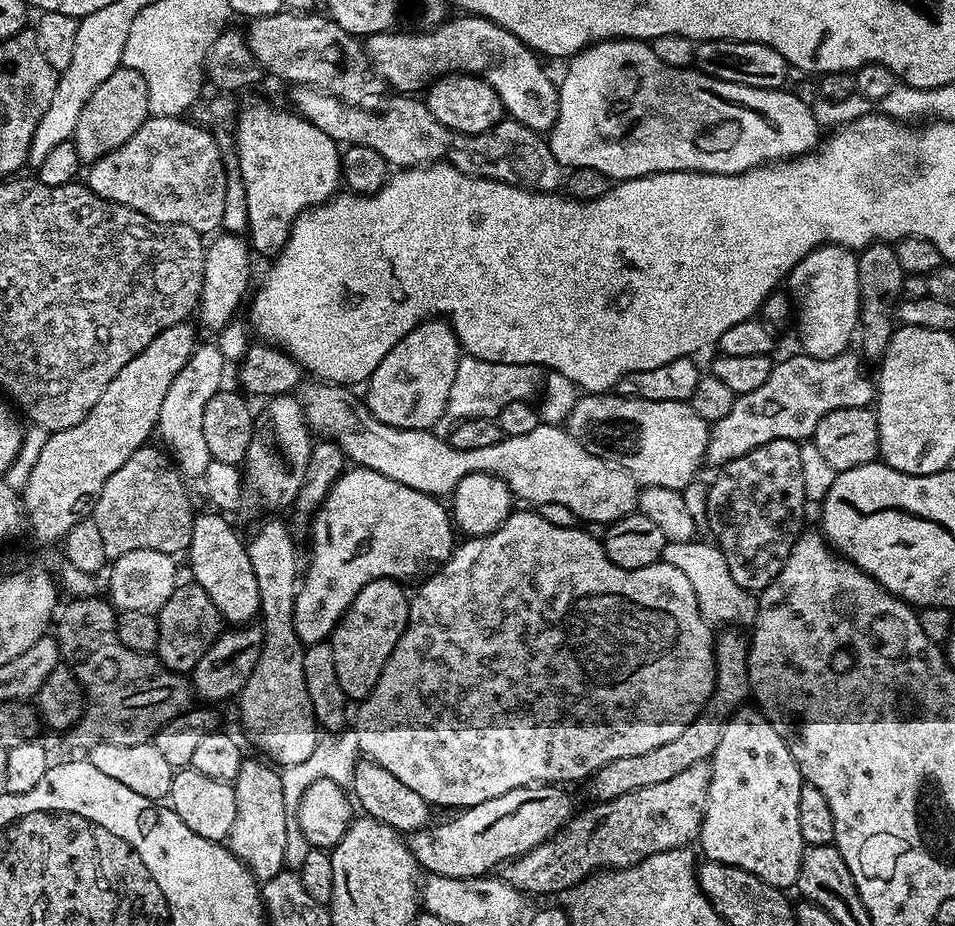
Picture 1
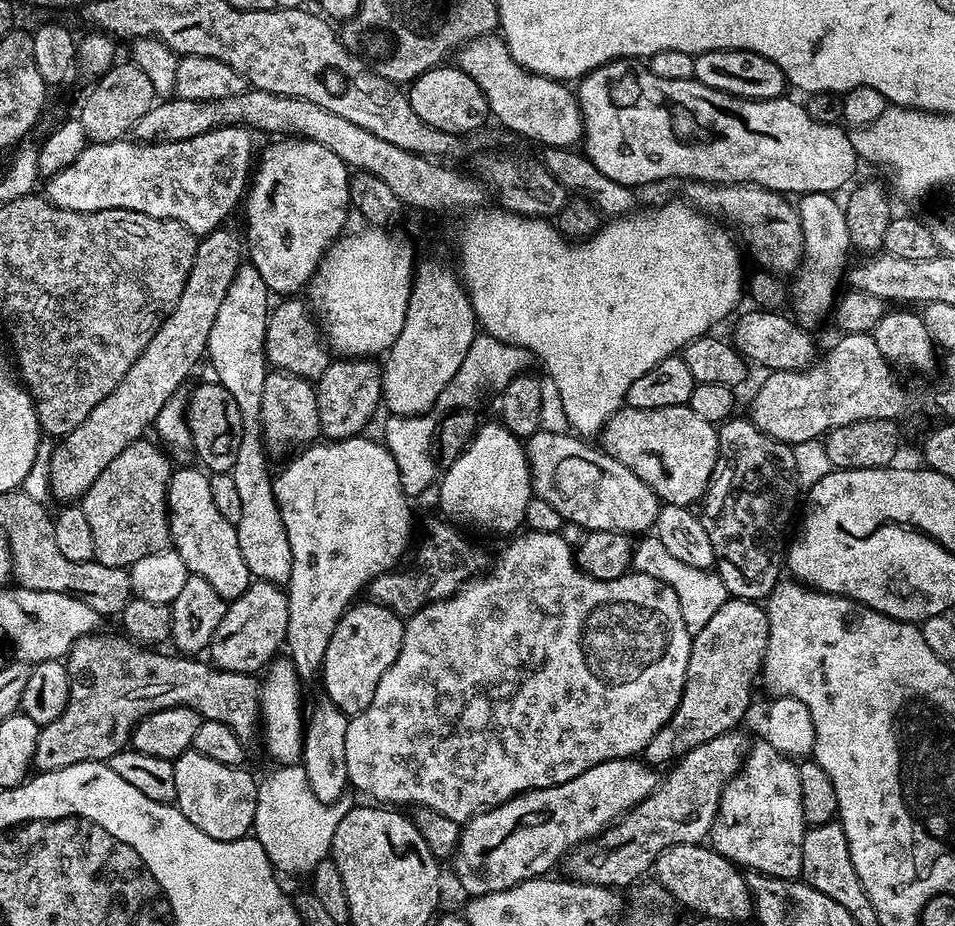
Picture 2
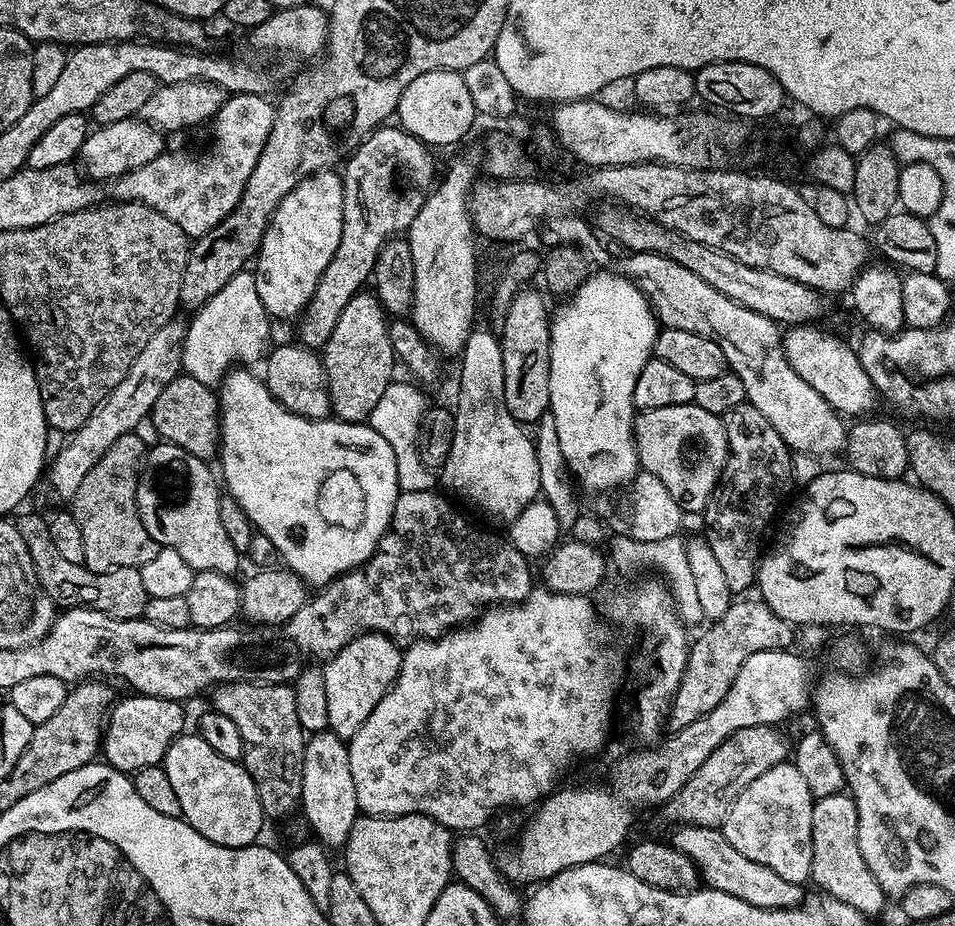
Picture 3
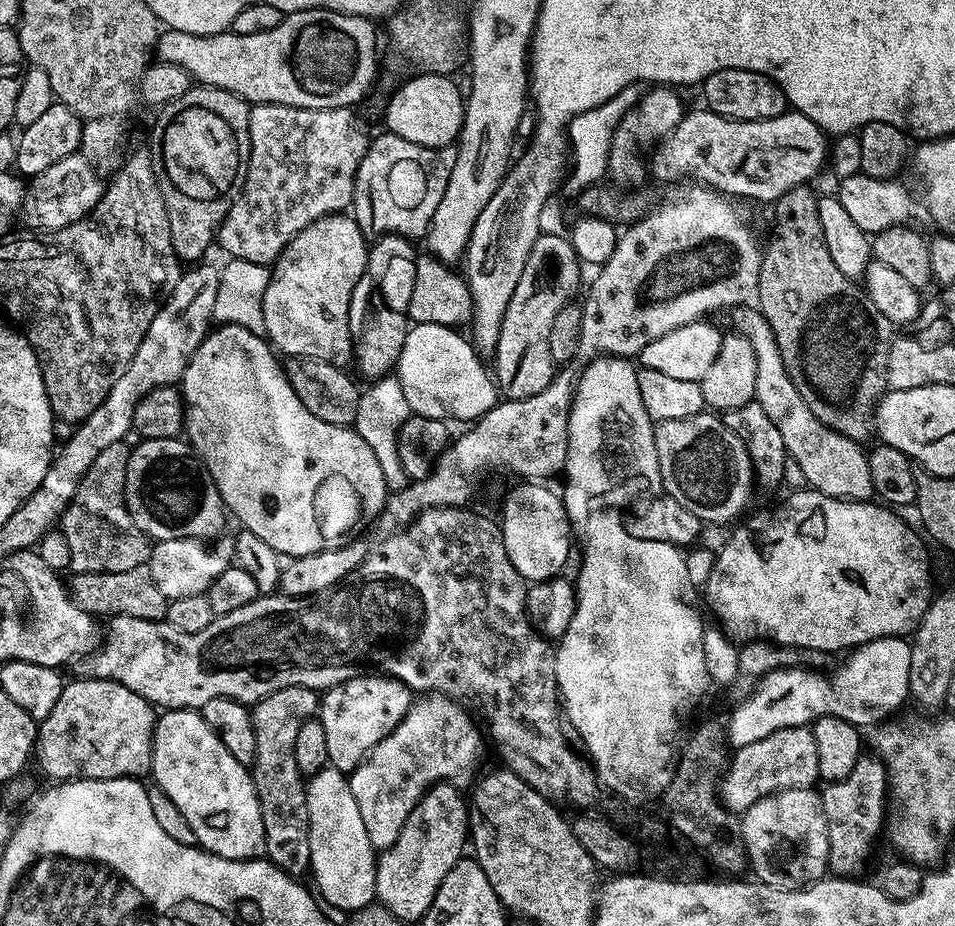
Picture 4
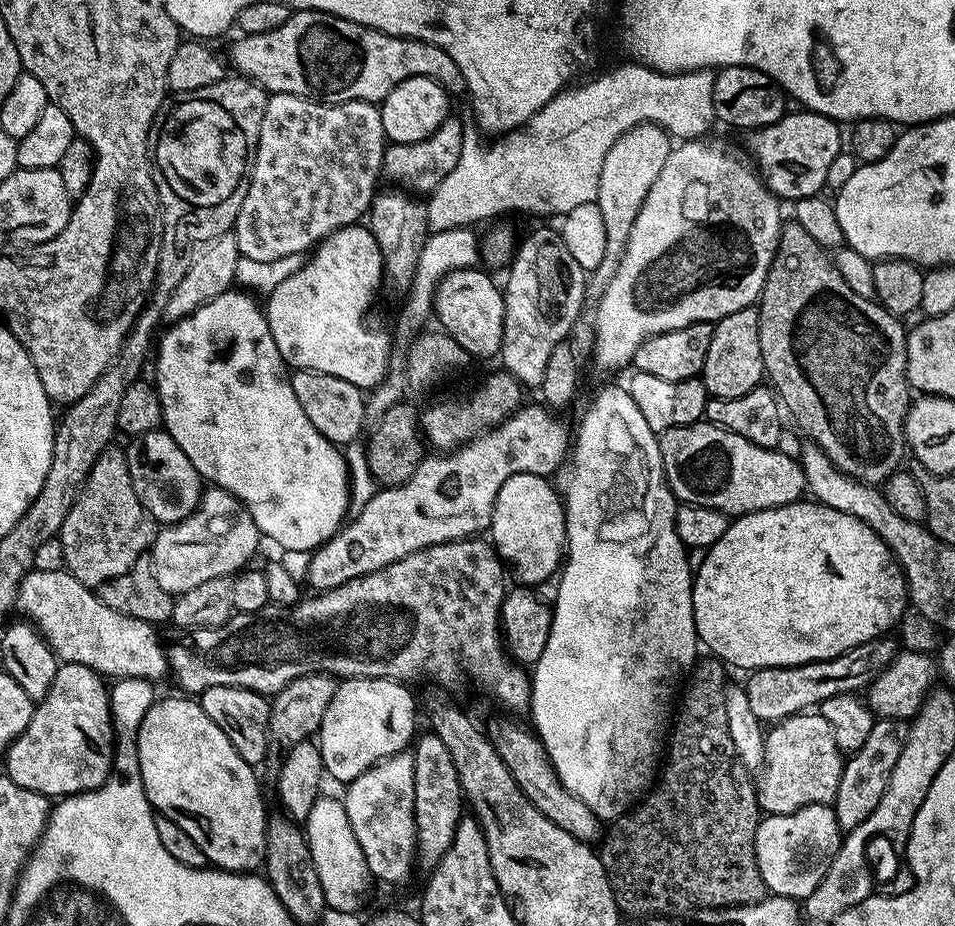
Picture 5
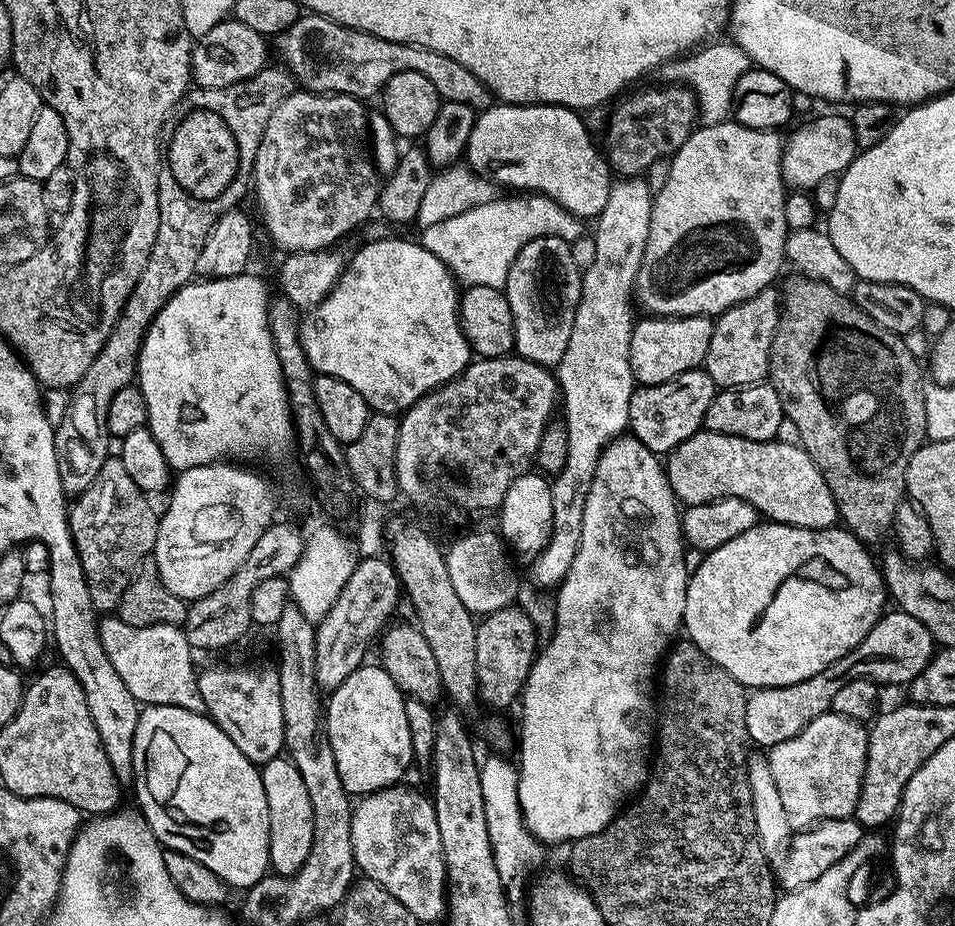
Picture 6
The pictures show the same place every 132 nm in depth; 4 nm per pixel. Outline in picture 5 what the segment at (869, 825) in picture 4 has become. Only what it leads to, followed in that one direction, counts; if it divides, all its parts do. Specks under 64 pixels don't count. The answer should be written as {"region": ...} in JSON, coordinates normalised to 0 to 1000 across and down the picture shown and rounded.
{"region":[[[929,775],[918,776],[907,801],[903,801],[899,810],[887,817],[873,865],[875,887],[881,896],[899,895],[901,889],[920,870],[921,863],[926,861],[930,841],[940,823],[945,807],[943,796],[938,796],[934,786],[937,786],[935,779]]]}

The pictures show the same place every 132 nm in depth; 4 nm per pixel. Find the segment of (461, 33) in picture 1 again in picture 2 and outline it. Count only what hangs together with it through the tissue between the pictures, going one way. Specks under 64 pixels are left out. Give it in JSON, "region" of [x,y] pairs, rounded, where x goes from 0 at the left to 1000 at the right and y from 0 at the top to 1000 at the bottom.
{"region":[[[523,38],[496,41],[476,57],[475,69],[501,89],[505,102],[511,107],[514,129],[533,138],[538,146],[550,147],[570,160],[598,161],[608,154],[612,129],[604,100],[600,96],[598,99],[594,90],[552,78],[542,67],[538,67]]]}

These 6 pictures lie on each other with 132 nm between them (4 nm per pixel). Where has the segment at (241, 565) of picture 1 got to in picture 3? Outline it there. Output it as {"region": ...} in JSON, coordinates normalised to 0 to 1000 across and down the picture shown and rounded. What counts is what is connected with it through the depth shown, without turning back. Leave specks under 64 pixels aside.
{"region":[[[171,477],[159,479],[154,485],[143,521],[143,553],[153,577],[162,587],[182,594],[202,619],[227,618],[246,623],[253,597],[245,594],[245,585],[241,585],[232,568],[228,556],[232,527],[227,511],[223,506],[222,511],[218,504],[219,498],[208,497],[186,482]]]}

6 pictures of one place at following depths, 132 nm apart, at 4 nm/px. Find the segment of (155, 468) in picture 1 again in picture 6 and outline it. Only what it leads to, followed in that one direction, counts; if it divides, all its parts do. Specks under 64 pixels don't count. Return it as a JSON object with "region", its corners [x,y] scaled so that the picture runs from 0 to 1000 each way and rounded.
{"region":[[[114,495],[103,508],[96,524],[74,541],[71,551],[71,567],[77,581],[77,590],[82,594],[82,603],[86,607],[86,616],[90,620],[92,636],[96,638],[97,649],[105,651],[106,648],[113,659],[120,658],[125,653],[126,645],[129,644],[131,635],[136,630],[136,623],[143,617],[141,616],[142,608],[154,596],[156,599],[163,591],[168,557],[159,550],[159,544],[155,540],[158,539],[150,529],[140,525],[140,516],[132,512],[132,503],[128,503],[126,496]]]}

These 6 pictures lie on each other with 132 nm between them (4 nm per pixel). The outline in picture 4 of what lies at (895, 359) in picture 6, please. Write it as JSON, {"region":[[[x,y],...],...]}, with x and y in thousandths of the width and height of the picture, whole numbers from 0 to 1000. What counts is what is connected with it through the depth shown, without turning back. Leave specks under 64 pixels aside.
{"region":[[[846,199],[828,202],[827,205],[821,207],[814,216],[809,217],[810,244],[808,246],[808,256],[805,257],[804,263],[802,259],[802,267],[796,278],[796,306],[794,308],[796,325],[794,325],[794,332],[802,343],[806,356],[809,357],[815,378],[819,382],[819,391],[823,395],[823,400],[827,404],[836,425],[840,425],[844,438],[848,438],[851,447],[874,467],[881,467],[883,471],[888,471],[891,475],[905,477],[909,470],[914,470],[915,437],[923,431],[924,424],[928,419],[930,382],[934,379],[936,370],[936,362],[934,363],[936,352],[928,343],[928,339],[924,339],[919,335],[919,330],[915,330],[915,326],[911,326],[908,314],[897,303],[892,302],[886,296],[882,296],[882,292],[877,292],[877,287],[873,287],[873,279],[869,279],[869,270],[865,270],[865,257],[861,257],[861,240],[857,240],[857,212],[855,208],[852,210],[850,207],[849,203],[850,201]]]}

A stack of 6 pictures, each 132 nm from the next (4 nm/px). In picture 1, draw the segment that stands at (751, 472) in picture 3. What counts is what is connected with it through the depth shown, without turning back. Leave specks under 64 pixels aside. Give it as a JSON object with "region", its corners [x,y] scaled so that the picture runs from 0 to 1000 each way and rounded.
{"region":[[[832,475],[802,477],[757,502],[741,527],[741,570],[746,573],[745,582],[756,594],[760,611],[764,611],[764,620],[769,620],[769,629],[788,641],[799,639],[800,634],[819,616],[840,573],[838,565],[842,562],[844,539],[837,495],[838,483]]]}

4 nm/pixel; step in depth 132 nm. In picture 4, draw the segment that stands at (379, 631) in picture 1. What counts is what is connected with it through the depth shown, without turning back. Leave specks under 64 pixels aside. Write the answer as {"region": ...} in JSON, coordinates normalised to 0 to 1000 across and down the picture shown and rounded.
{"region":[[[401,728],[368,730],[342,744],[333,756],[333,776],[337,788],[341,788],[342,824],[358,835],[368,836],[384,812],[410,790],[432,755],[432,744]]]}

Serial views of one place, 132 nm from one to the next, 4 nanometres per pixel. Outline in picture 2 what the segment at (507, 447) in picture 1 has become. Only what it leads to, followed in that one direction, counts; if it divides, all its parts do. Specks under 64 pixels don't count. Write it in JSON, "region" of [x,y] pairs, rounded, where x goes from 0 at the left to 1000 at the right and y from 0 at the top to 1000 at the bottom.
{"region":[[[563,465],[552,472],[553,506],[560,539],[571,540],[587,557],[587,563],[604,566],[616,575],[643,572],[672,577],[680,573],[693,548],[687,531],[651,499],[639,495],[621,479],[595,467]]]}

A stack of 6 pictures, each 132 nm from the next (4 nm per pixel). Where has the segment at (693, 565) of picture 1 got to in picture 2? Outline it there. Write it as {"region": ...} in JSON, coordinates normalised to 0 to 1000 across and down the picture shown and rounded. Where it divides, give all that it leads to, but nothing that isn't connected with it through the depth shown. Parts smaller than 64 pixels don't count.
{"region":[[[685,577],[675,578],[665,584],[661,617],[681,620],[681,624],[689,624],[689,629],[702,633],[702,637],[710,641],[710,654],[714,654],[714,672],[718,672],[718,680],[726,685],[735,680],[739,672],[755,658],[756,652],[763,648],[753,618],[718,611],[718,607],[706,603],[706,598],[702,598],[702,594],[697,594],[697,590],[693,590],[693,585]]]}

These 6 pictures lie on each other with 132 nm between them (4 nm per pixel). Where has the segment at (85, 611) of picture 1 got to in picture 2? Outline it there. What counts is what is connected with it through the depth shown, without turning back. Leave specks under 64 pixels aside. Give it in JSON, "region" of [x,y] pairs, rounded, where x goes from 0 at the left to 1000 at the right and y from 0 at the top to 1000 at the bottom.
{"region":[[[126,685],[105,686],[82,689],[82,693],[77,693],[77,698],[71,703],[69,710],[73,737],[71,757],[63,774],[43,785],[40,806],[36,806],[34,820],[35,830],[39,835],[65,832],[82,823],[95,821],[111,823],[119,814],[131,811],[143,780],[156,773],[158,769],[175,765],[202,765],[215,778],[232,780],[257,801],[263,800],[262,797],[269,792],[272,780],[272,756],[270,734],[267,729],[258,726],[232,726],[213,712],[209,714],[209,711],[198,711],[193,706],[171,708],[168,705],[171,703],[143,698]]]}

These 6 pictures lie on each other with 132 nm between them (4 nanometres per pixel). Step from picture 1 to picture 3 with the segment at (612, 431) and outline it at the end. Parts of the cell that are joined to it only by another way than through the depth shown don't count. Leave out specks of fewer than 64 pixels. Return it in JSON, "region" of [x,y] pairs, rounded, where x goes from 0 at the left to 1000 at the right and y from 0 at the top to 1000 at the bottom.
{"region":[[[728,434],[714,438],[693,438],[689,443],[676,443],[667,448],[664,470],[671,506],[694,521],[717,554],[736,554],[751,530],[762,499],[762,474],[757,452],[743,447],[743,443],[735,443],[735,438]]]}

